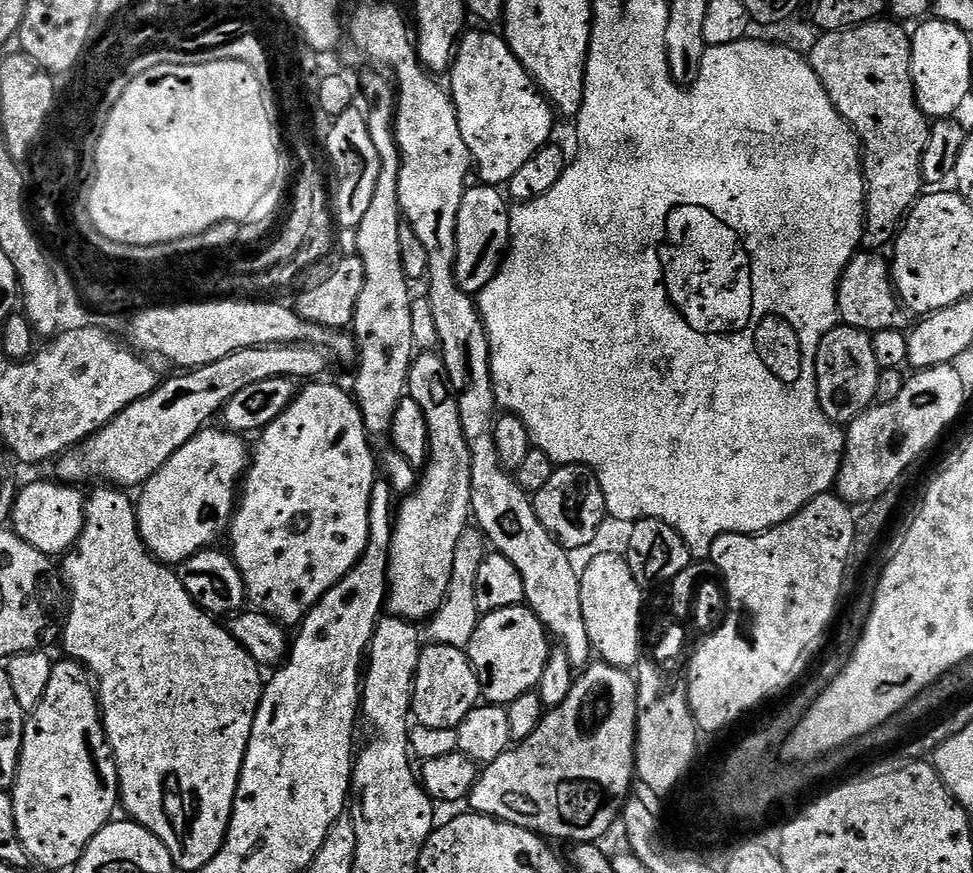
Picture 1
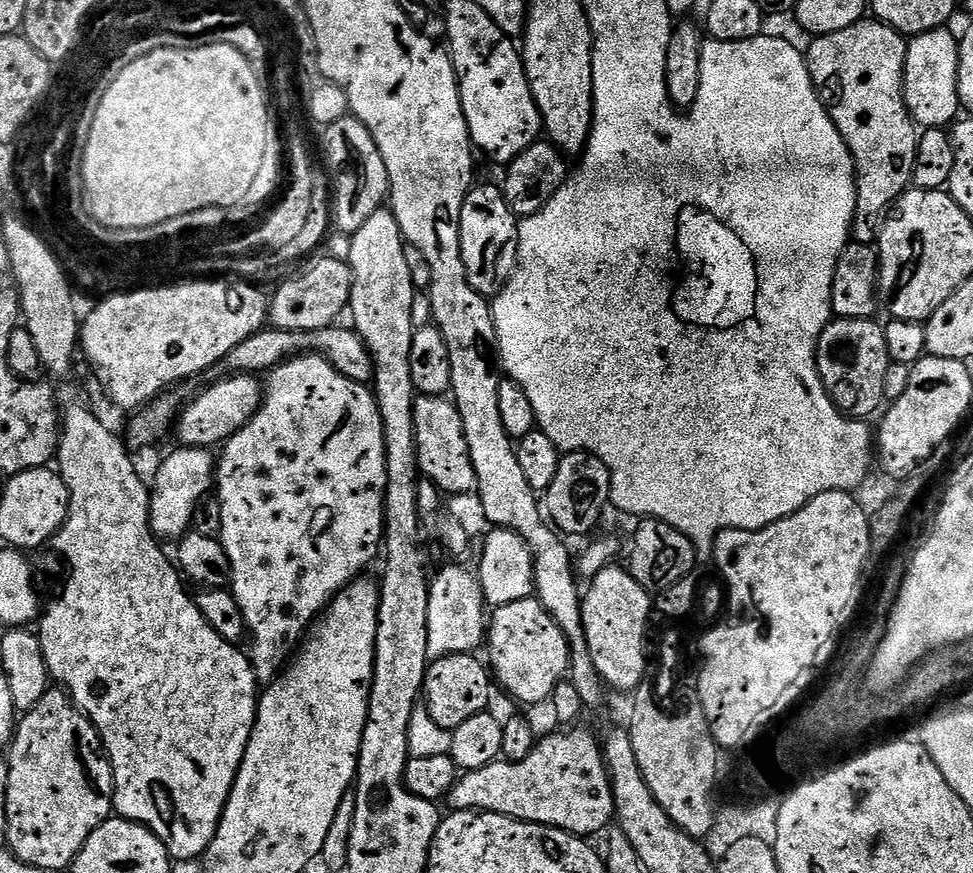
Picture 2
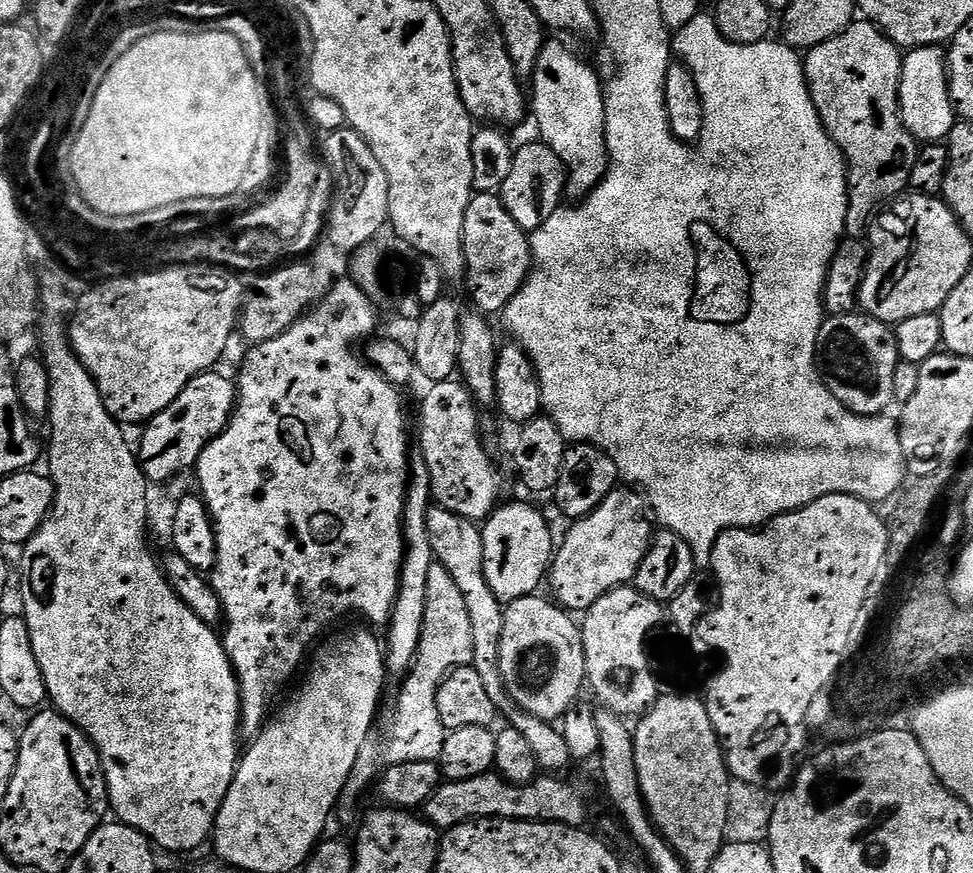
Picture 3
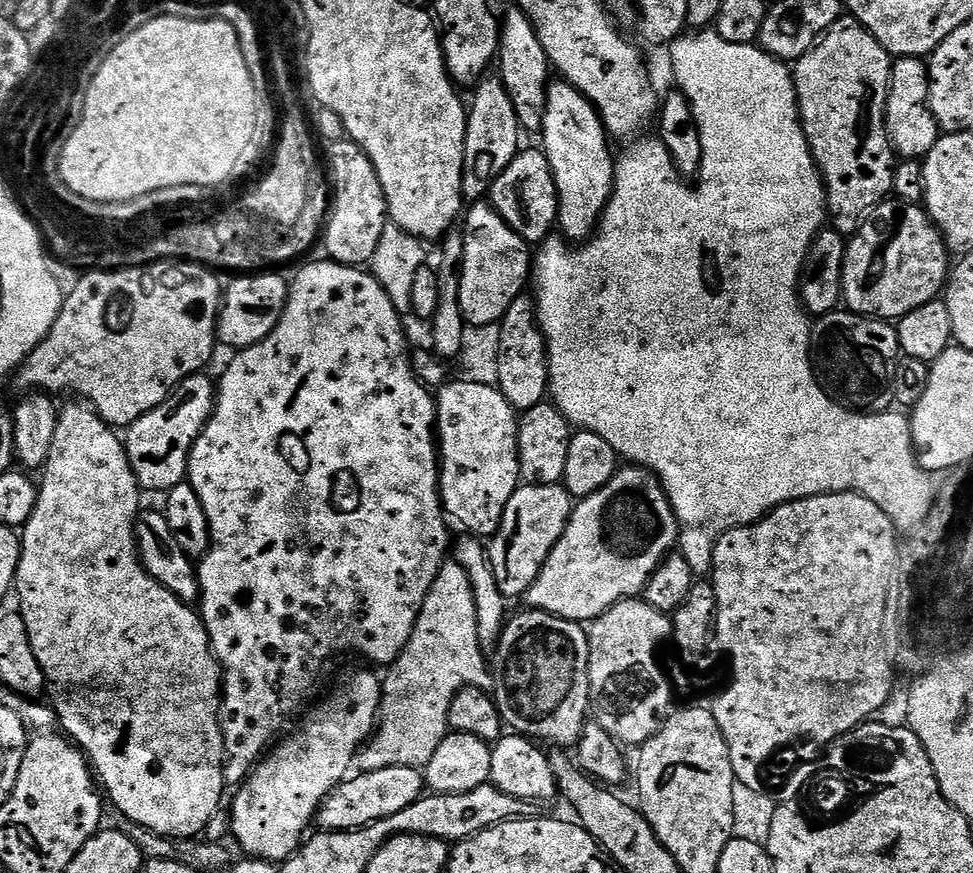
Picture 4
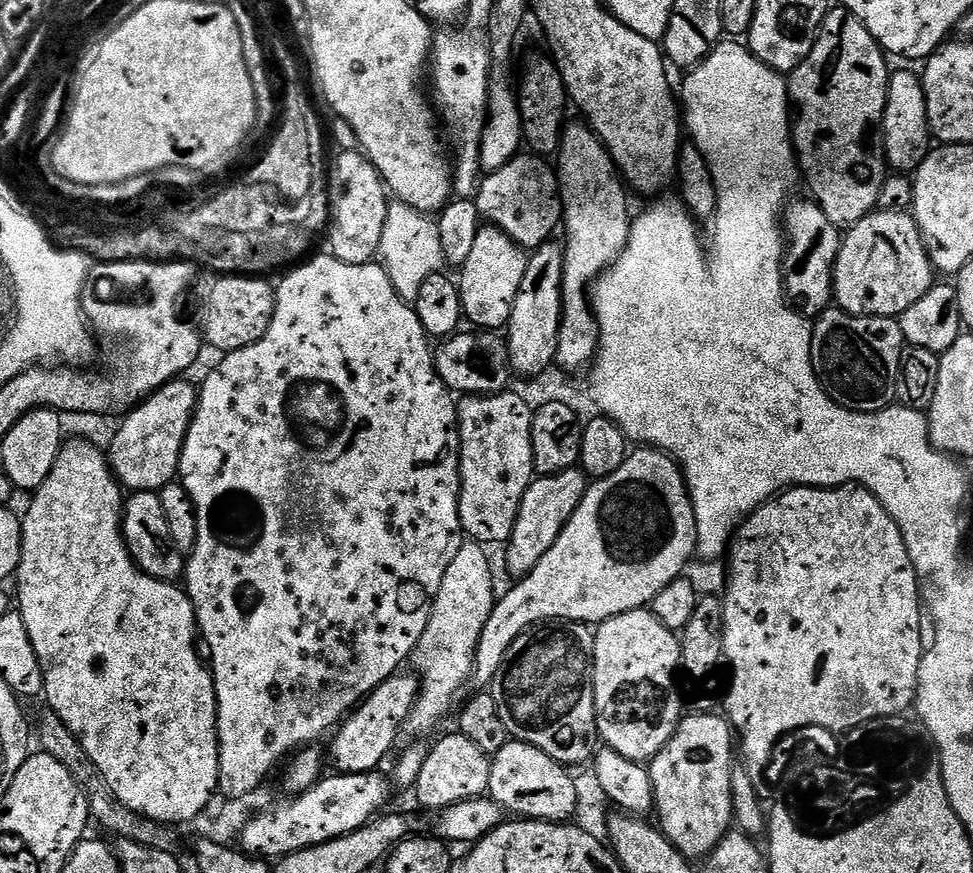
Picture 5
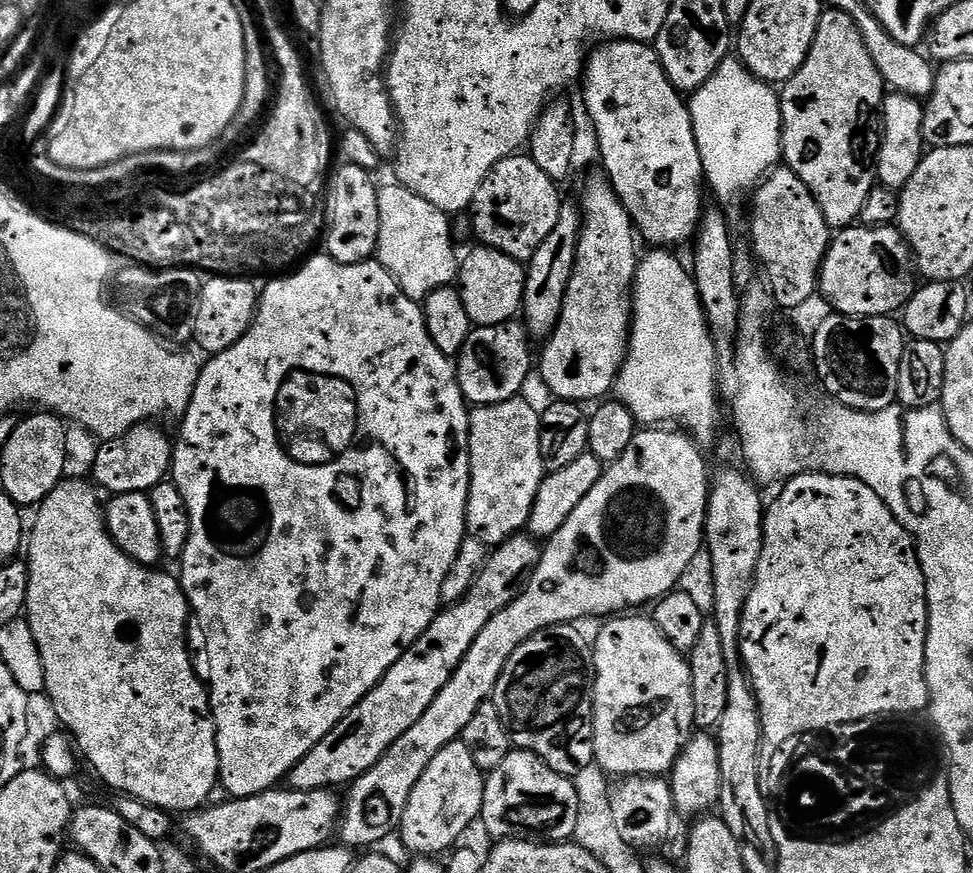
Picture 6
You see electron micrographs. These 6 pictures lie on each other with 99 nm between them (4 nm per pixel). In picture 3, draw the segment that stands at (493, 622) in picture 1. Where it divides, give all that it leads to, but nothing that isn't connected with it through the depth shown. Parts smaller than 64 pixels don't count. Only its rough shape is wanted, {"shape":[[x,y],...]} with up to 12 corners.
{"shape":[[533,594],[504,608],[501,674],[556,722],[581,699],[581,625]]}

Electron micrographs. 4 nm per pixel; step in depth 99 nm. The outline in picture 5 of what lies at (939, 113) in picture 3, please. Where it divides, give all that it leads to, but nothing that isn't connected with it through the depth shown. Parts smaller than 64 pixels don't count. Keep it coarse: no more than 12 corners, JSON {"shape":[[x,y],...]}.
{"shape":[[893,71],[882,125],[889,169],[930,151],[924,81]]}

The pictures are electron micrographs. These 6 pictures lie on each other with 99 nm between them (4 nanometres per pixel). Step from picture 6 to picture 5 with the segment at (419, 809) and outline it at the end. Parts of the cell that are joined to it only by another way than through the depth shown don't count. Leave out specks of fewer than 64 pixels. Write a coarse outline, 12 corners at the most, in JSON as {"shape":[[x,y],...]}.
{"shape":[[444,736],[422,762],[416,800],[432,814],[488,791],[492,761]]}

